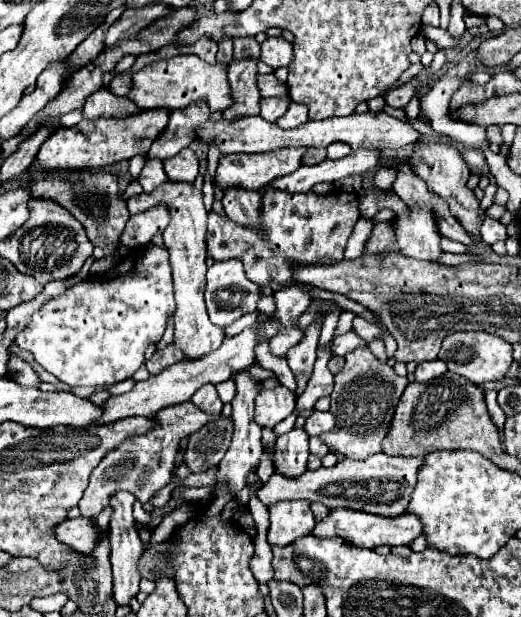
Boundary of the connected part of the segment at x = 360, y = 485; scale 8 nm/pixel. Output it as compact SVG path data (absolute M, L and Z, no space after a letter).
M377 453L363 461L341 459L333 467L319 467L315 471L307 469L299 479L285 479L285 475L273 473L271 479L257 491L259 501L269 507L279 501L307 499L323 503L329 509L359 509L375 515L395 517L405 513L405 503L409 503L409 495L417 483L417 471L425 459L423 457L393 457L385 453Z

